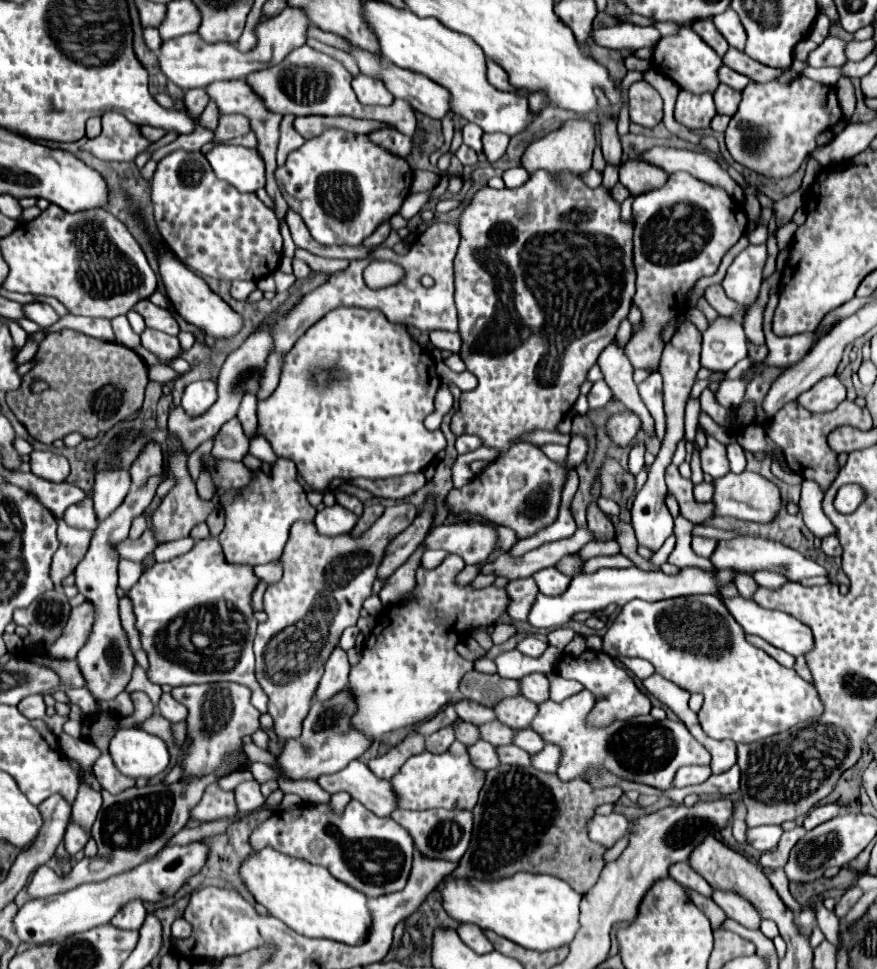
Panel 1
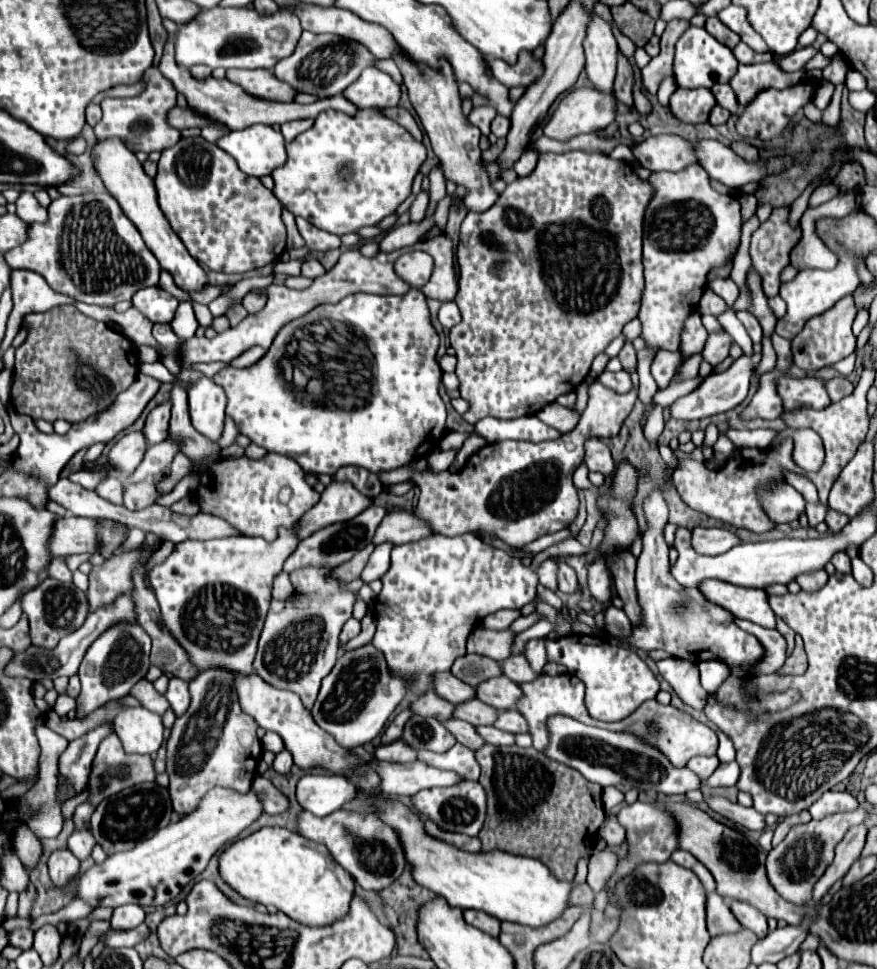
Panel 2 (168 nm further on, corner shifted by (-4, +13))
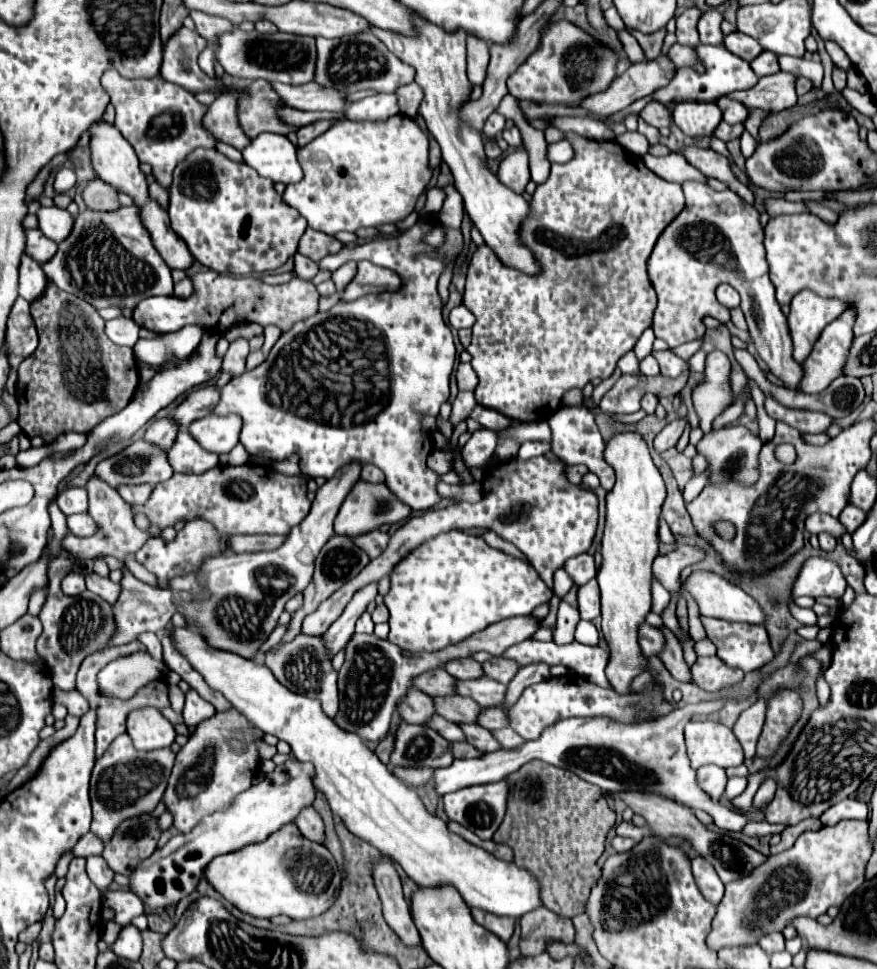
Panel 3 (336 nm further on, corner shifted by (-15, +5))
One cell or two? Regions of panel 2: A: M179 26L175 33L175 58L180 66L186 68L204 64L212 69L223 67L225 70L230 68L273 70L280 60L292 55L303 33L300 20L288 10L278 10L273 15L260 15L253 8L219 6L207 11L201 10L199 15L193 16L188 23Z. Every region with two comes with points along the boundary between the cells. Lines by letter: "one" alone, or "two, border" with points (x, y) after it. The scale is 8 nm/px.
A: one

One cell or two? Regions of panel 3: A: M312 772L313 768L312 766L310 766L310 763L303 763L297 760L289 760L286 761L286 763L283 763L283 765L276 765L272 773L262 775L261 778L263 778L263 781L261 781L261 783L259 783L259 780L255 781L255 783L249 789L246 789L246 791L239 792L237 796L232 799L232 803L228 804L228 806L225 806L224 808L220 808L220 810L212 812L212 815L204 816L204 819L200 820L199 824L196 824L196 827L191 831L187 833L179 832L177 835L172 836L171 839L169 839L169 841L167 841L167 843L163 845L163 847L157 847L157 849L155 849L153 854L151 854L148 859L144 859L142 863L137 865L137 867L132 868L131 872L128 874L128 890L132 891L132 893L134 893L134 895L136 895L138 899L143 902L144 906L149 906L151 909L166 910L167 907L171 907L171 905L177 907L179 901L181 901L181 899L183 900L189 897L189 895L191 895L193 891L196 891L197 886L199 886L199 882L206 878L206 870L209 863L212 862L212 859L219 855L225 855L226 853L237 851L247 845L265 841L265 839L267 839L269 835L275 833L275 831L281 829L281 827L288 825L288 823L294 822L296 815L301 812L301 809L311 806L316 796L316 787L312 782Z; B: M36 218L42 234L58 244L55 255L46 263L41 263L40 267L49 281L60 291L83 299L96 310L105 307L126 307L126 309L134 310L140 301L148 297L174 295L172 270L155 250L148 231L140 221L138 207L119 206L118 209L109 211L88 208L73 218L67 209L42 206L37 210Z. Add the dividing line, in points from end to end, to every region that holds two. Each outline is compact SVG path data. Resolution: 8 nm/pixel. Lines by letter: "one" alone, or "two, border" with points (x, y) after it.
A: one
B: two, border (74, 218), (70, 231), (58, 244)

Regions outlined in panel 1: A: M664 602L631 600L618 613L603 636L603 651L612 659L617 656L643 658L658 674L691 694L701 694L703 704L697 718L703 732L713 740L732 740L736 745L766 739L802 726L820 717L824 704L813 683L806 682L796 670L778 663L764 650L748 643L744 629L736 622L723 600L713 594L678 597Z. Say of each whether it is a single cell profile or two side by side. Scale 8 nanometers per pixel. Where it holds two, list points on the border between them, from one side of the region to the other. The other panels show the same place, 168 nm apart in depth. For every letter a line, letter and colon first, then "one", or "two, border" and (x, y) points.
A: one

